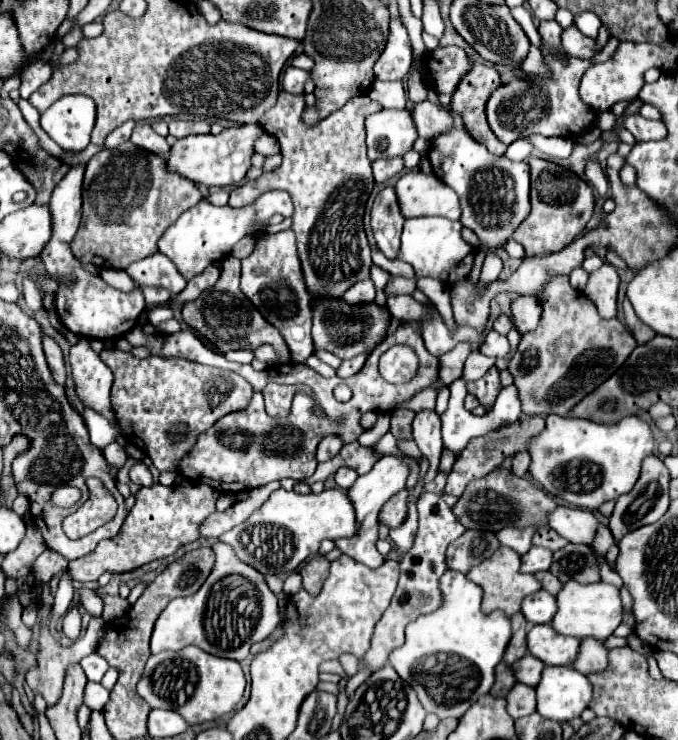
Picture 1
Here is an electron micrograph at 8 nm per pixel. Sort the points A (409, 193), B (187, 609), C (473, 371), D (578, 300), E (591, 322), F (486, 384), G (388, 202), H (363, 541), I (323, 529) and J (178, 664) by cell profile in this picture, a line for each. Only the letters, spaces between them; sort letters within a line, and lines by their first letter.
A
B
C
D E
F
G
H
I
J

